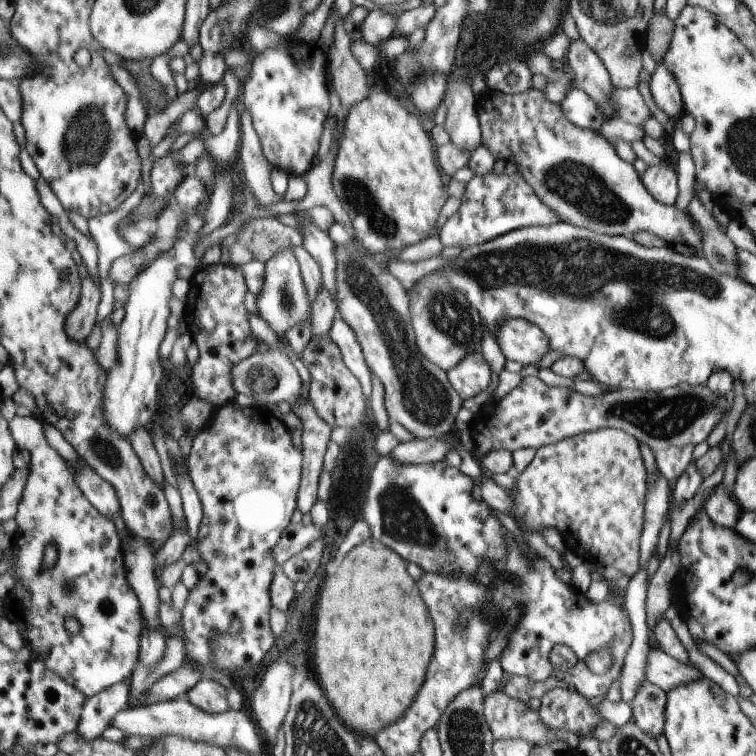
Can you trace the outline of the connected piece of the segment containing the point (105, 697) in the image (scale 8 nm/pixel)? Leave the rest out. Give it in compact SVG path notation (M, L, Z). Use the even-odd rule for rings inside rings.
M133 678L127 682L119 682L115 686L101 691L85 702L77 732L87 740L93 742L103 736L103 732L112 726L113 718L129 706L129 694L133 690Z

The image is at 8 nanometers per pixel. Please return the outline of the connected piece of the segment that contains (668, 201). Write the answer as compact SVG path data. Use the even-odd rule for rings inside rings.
M664 165L647 167L640 176L641 184L663 206L674 206L677 197L677 180L674 168Z

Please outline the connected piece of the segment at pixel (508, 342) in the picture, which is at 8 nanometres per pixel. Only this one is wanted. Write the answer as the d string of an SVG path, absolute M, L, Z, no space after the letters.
M525 318L507 320L495 336L506 358L524 366L541 362L541 358L552 349L552 342L545 331Z

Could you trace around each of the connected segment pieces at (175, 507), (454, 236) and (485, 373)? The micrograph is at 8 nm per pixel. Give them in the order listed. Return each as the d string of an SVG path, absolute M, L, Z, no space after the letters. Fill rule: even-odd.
M166 480L163 488L172 507L172 518L174 522L171 536L164 544L163 555L159 555L156 560L159 570L181 561L180 556L187 550L187 546L191 544L192 539L190 532L185 530L185 526L188 526L188 524L187 520L185 520L185 509L183 508L180 490L171 486Z
M521 173L504 174L495 176L473 176L466 183L463 204L445 224L438 230L439 237L443 246L451 248L469 248L491 242L497 237L503 236L508 232L529 227L547 224L555 224L561 218L547 206L543 199L529 186L529 182L521 176Z
M483 352L469 354L463 362L447 371L447 374L455 390L465 400L484 393L493 378L493 371Z

